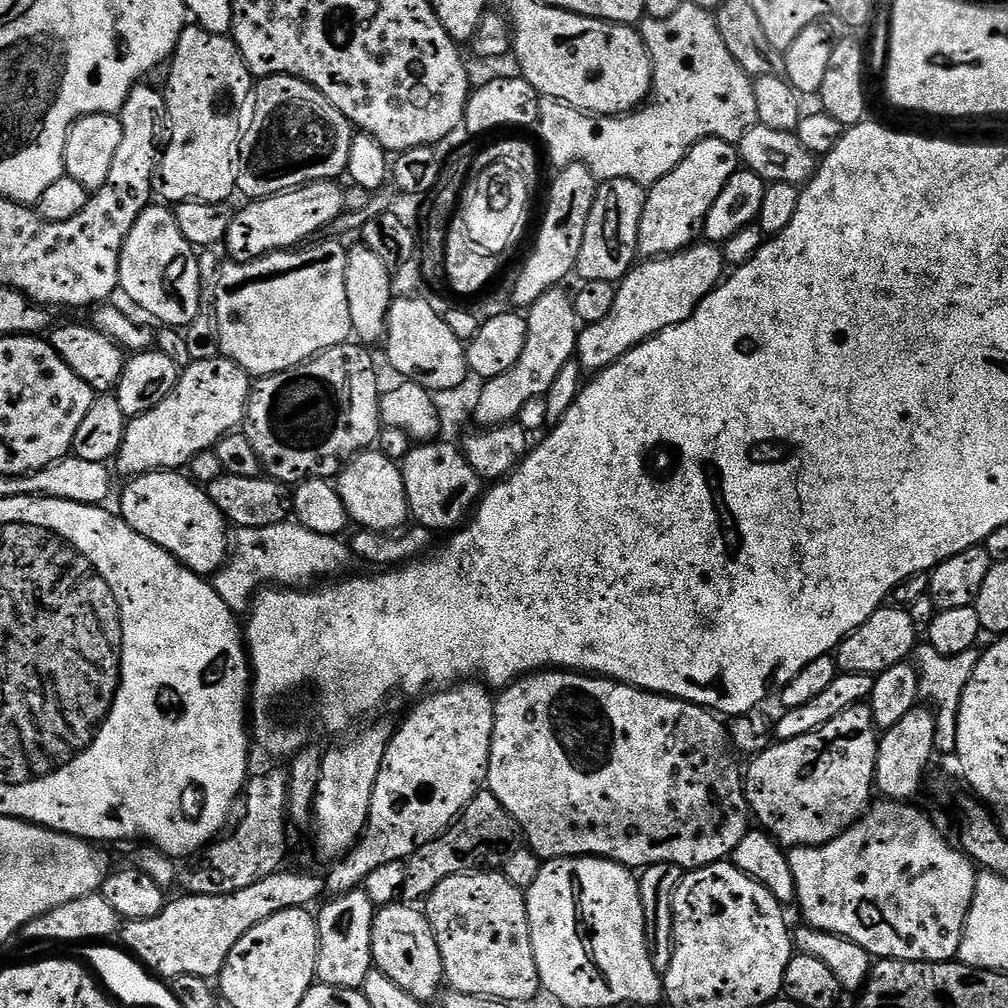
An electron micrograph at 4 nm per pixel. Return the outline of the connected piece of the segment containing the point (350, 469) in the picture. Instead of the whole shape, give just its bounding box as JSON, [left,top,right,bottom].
[338,450,409,532]

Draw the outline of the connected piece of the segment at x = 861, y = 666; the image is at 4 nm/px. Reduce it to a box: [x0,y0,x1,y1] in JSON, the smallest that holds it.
[834,606,918,678]

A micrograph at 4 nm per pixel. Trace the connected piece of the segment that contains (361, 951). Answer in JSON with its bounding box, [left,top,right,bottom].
[316,890,374,989]

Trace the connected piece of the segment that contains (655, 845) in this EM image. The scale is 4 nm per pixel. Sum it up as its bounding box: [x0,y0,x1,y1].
[486,670,750,870]

